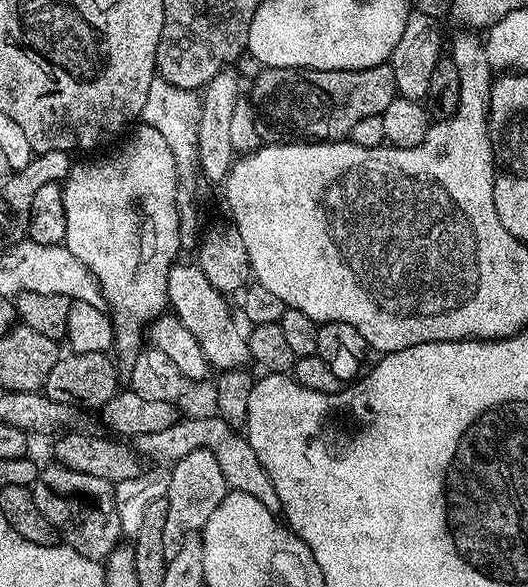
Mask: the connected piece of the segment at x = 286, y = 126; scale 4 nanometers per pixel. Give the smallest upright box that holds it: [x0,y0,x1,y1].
[249,62,397,145]

